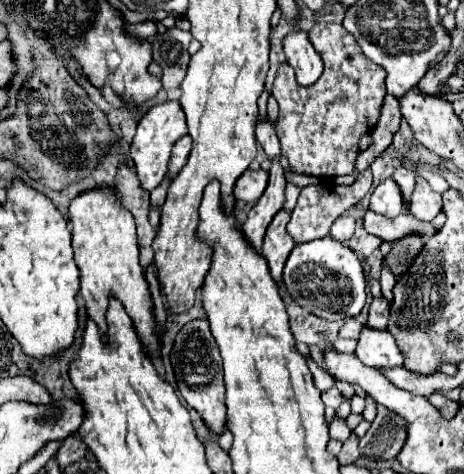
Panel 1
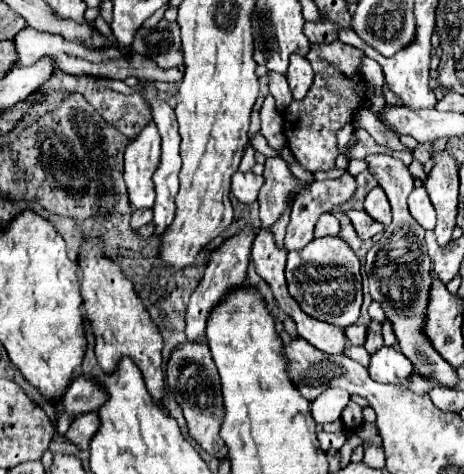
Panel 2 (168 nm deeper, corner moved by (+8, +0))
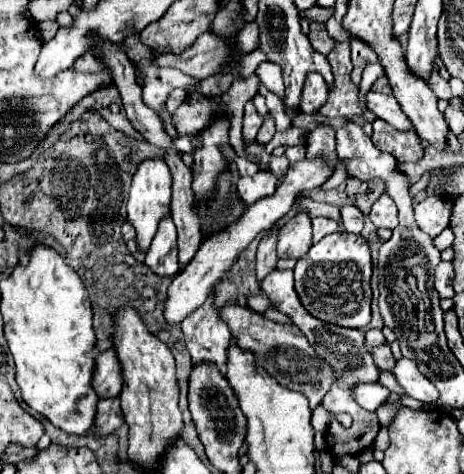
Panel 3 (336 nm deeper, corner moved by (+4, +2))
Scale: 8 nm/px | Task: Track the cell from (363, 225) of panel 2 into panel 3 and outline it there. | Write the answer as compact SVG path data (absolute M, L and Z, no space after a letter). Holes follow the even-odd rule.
M342 206L342 220L344 220L344 228L350 234L360 234L364 228L364 214L360 212L360 208L356 206Z

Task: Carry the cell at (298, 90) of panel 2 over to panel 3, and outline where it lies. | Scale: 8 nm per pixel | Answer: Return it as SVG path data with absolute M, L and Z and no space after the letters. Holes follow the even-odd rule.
M316 72L308 74L308 78L304 82L304 90L302 90L300 110L304 114L314 114L320 110L320 106L326 102L326 98L328 98L328 86L326 86L324 78Z

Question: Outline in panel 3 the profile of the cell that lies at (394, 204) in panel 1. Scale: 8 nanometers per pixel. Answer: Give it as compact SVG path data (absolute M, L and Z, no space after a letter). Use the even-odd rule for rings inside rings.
M382 194L370 212L370 220L376 228L390 228L394 230L398 226L398 210L396 204L392 202L392 198L388 198L386 194Z

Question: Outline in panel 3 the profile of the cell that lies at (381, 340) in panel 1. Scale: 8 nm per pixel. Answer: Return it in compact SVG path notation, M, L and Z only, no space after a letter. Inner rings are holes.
M400 358L400 360L396 360L392 374L396 376L398 384L406 390L408 396L412 396L420 402L436 402L438 390L432 386L432 382L424 374L420 374L420 370L416 368L416 362L412 362L408 358Z

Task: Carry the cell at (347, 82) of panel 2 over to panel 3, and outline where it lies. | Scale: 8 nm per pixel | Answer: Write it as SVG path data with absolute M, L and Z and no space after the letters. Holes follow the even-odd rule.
M320 124L306 136L306 158L324 158L326 162L336 162L336 130L332 126Z

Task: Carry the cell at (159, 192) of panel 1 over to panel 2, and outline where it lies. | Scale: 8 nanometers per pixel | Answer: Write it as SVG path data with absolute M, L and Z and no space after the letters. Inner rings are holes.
M134 210L132 218L130 218L132 230L138 230L144 224L150 224L150 222L152 222L152 210Z

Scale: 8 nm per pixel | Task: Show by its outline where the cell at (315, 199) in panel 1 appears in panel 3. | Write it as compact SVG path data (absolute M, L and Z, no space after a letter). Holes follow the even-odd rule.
M306 212L296 214L280 228L278 256L302 258L312 246L312 218Z

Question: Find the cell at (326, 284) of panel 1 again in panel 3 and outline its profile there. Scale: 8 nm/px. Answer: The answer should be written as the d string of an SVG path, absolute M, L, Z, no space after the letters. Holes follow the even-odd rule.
M328 234L324 240L312 244L308 254L294 266L294 286L302 306L324 322L346 328L364 328L370 322L370 264L370 250L360 234Z

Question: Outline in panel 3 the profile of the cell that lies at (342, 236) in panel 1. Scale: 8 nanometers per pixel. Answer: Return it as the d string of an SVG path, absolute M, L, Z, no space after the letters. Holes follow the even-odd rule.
M312 218L312 228L314 228L314 242L322 240L326 234L332 234L338 230L338 224L330 218Z

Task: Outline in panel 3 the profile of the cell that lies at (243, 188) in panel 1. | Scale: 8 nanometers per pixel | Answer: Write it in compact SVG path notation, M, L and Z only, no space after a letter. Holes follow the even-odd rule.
M258 172L254 176L248 178L240 178L236 188L238 188L238 196L242 202L246 204L254 204L256 200L270 196L276 190L276 176L272 172Z

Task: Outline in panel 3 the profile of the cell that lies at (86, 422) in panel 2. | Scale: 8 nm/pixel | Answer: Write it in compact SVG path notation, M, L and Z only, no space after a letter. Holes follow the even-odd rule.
M118 398L100 400L96 408L96 418L94 418L94 434L108 436L122 424L124 420L122 420L122 410L120 410L120 400Z

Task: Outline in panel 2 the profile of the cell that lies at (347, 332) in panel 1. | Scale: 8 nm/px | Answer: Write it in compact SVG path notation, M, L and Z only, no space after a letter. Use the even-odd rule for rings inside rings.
M354 324L354 326L346 328L346 334L348 334L348 338L350 338L350 344L354 344L354 346L364 346L364 342L366 342L366 332L368 332L368 326L358 326L358 324Z

